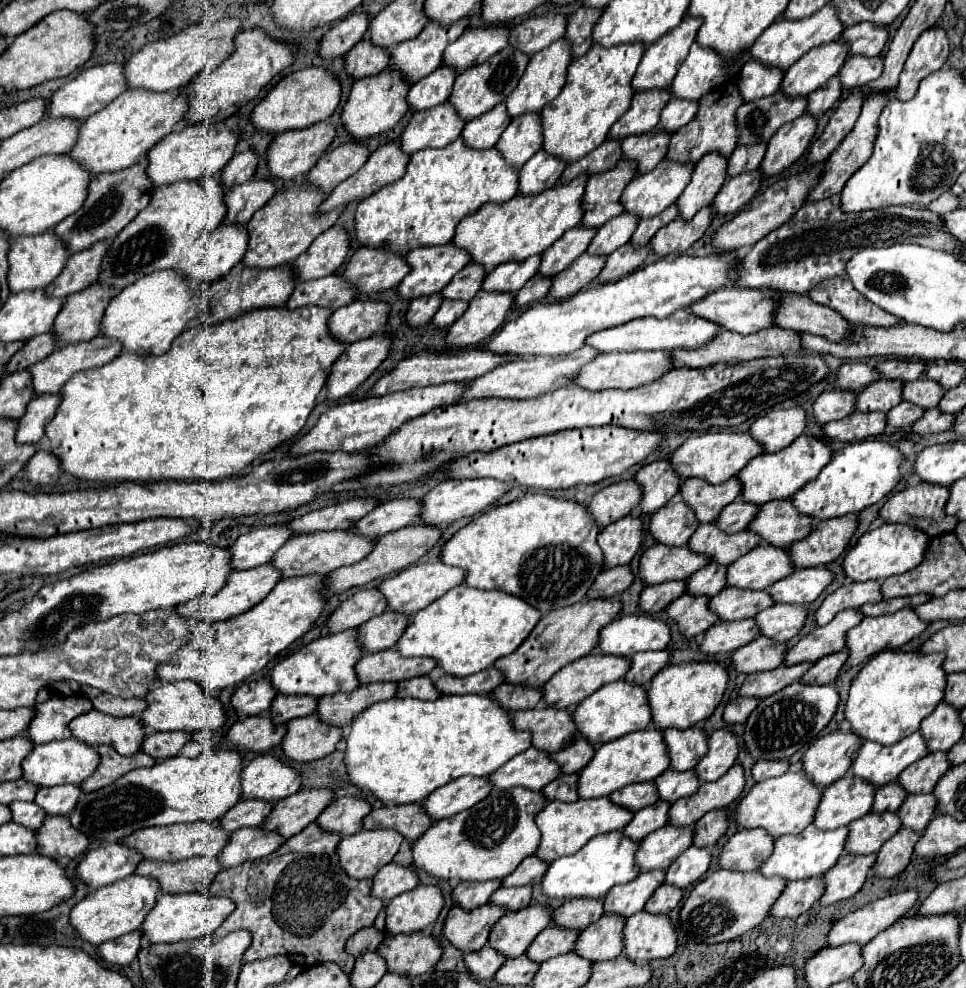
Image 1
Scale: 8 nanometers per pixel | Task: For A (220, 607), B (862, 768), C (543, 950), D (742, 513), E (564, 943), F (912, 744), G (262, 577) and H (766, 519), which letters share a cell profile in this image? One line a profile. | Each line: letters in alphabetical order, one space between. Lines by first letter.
A G
B F
C E
D
H

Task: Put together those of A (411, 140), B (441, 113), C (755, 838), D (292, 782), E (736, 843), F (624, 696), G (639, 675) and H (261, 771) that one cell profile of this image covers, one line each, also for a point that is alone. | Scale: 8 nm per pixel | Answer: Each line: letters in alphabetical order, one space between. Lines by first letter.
A B
C E
D H
F
G

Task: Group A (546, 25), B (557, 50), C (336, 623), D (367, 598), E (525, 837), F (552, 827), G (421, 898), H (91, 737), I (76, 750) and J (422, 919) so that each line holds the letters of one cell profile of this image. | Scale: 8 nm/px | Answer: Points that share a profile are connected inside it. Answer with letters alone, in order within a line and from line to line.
A
B
C D
E
F
G J
H
I

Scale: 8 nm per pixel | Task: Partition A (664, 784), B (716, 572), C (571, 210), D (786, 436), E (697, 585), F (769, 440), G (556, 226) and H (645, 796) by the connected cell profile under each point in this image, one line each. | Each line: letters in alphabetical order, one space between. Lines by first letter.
A
B E
C G
D F
H

